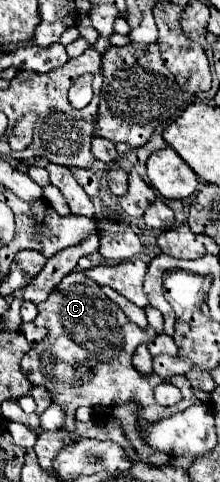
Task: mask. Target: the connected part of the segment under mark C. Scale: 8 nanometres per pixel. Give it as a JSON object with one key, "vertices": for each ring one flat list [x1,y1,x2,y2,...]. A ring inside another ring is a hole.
{"vertices":[[83,272,67,274,49,294,49,298,37,306,37,310,39,312,33,324,45,326,49,330,49,336,25,354,25,358,21,360,21,372,33,386,45,386,45,390,49,390,53,398,53,404,65,408,65,422,61,424,61,430,69,430,69,434,73,434,73,414,79,406,117,406,135,400,141,404,141,418,169,418,193,404,201,404,193,396,191,384,185,376,169,378,169,382,181,390,181,402,167,408,155,400,153,390,163,382,163,378,159,378,157,374,139,374,131,364,131,356,139,344,151,342,157,332,151,326,143,330,133,324,123,314,123,310,103,294,99,284,87,278]]}

